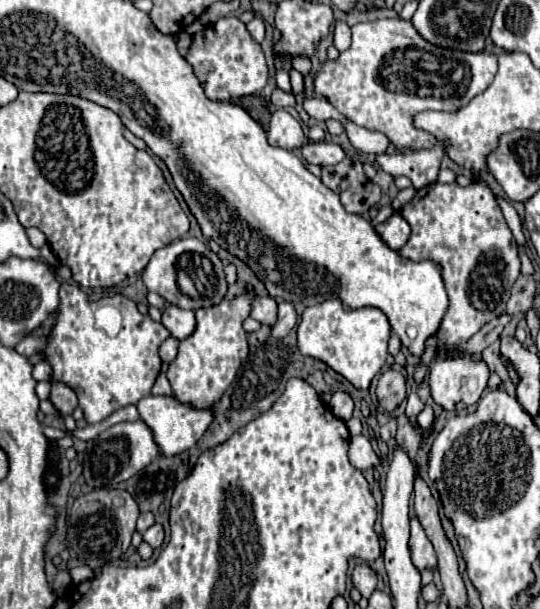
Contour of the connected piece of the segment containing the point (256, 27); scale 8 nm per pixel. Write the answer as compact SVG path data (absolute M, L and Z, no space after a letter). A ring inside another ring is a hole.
M256 17L256 19L252 19L246 27L248 27L248 33L254 37L254 41L262 43L262 39L264 39L264 23Z

